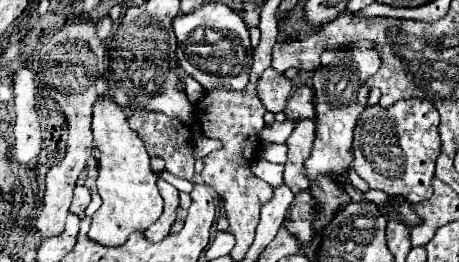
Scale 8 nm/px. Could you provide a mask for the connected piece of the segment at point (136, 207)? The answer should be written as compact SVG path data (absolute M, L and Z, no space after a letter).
M103 94L93 104L93 140L99 152L97 192L101 196L101 208L93 214L87 236L101 246L121 246L129 234L147 230L163 214L163 198L157 190L159 174L151 170L143 140L129 128L123 108Z

